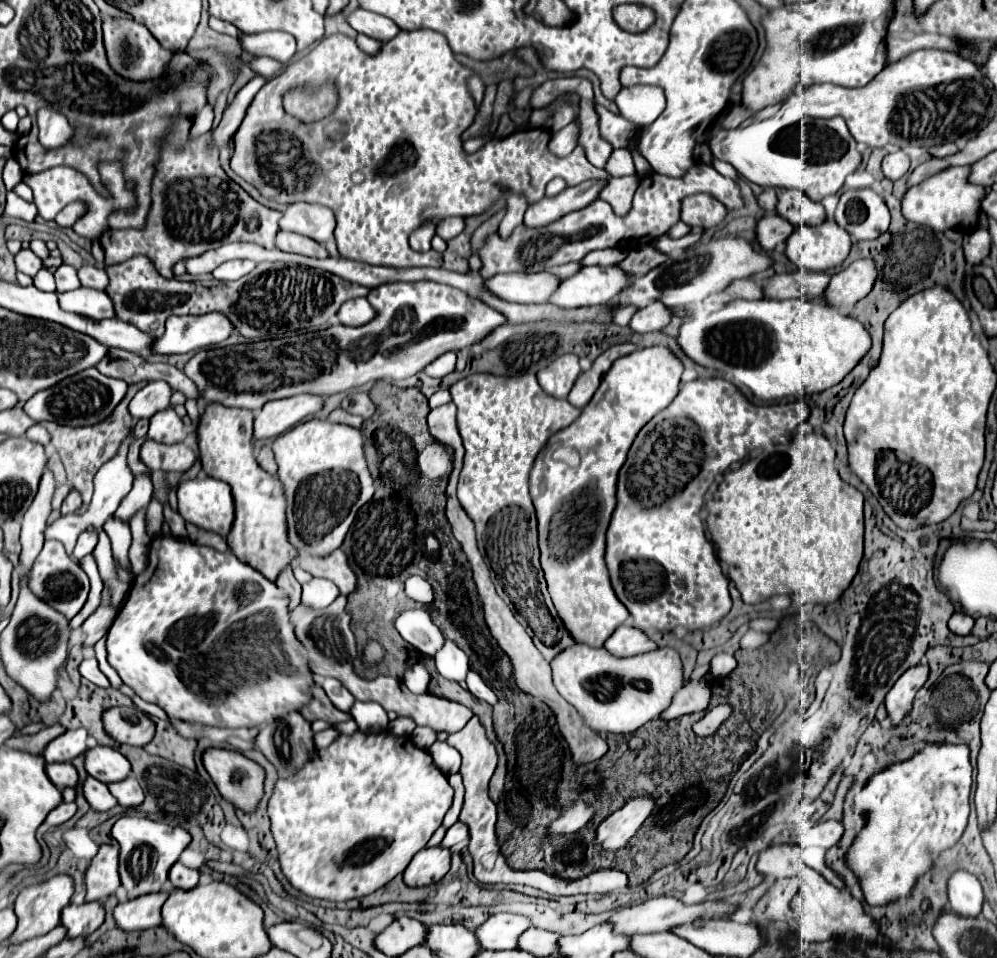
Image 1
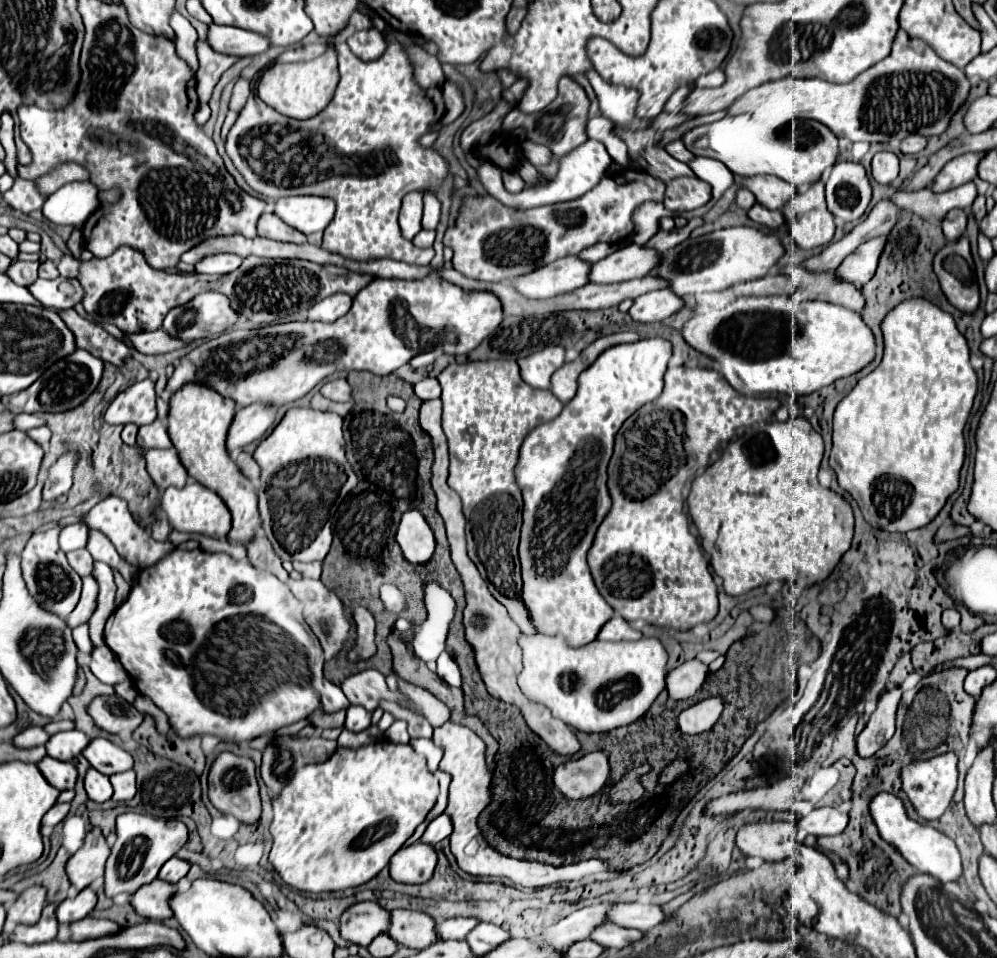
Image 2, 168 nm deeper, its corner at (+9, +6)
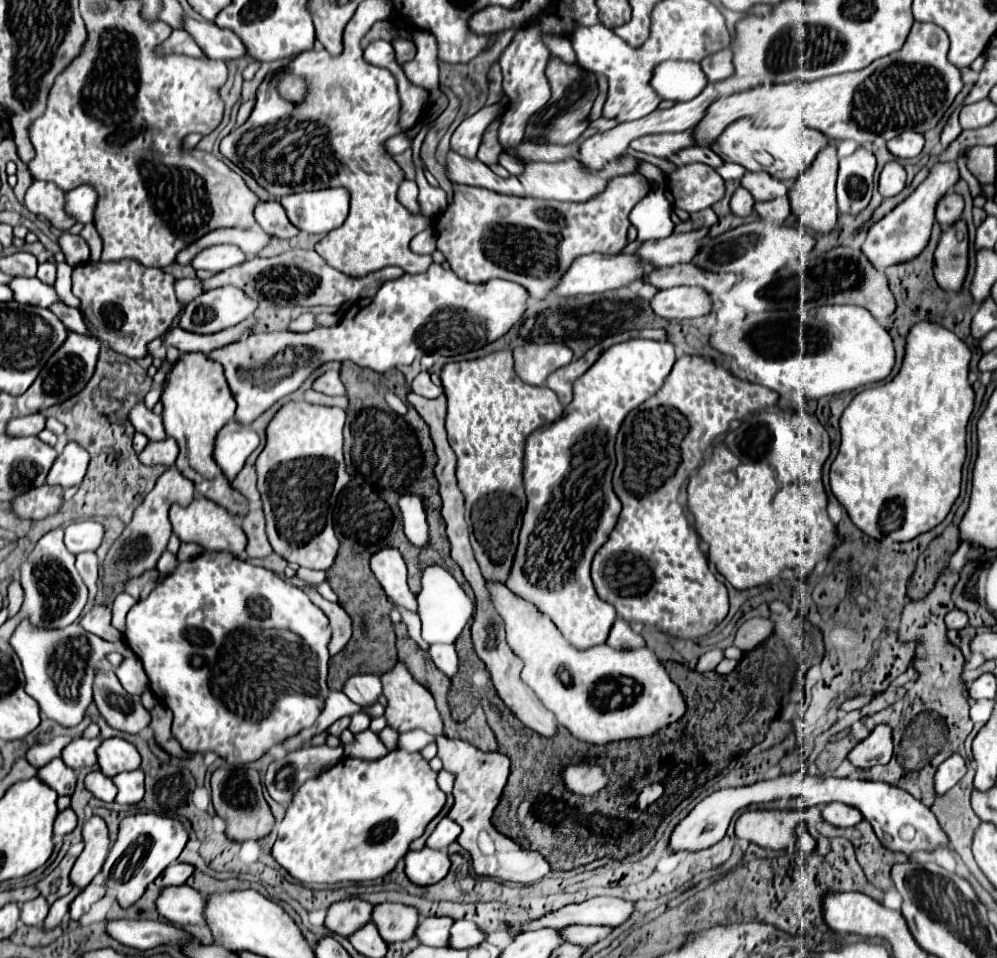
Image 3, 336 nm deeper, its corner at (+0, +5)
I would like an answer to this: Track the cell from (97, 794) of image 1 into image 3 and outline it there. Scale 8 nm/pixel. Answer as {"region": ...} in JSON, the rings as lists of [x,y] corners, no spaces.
{"region":[[[101,771],[89,773],[87,779],[85,779],[85,787],[87,787],[97,799],[101,799],[101,801],[107,801],[107,803],[115,801],[117,787],[115,787],[115,783],[113,783],[109,777],[105,777]]]}

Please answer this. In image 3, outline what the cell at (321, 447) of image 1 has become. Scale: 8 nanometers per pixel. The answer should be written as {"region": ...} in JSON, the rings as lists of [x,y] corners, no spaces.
{"region":[[[289,401],[271,419],[267,445],[255,463],[269,543],[279,557],[307,569],[327,571],[339,551],[333,511],[341,491],[351,481],[343,461],[343,425],[345,411],[339,407]]]}

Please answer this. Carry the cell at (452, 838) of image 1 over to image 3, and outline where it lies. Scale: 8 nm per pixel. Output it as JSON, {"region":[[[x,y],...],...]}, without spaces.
{"region":[[[443,817],[437,823],[435,831],[429,835],[427,847],[431,847],[431,849],[447,849],[457,839],[459,833],[461,833],[461,827],[455,821],[451,821],[449,817]]]}

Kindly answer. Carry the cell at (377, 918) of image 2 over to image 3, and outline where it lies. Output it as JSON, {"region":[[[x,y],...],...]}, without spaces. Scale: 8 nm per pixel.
{"region":[[[363,899],[337,901],[337,903],[333,903],[329,907],[325,925],[333,933],[349,937],[355,931],[359,931],[359,927],[371,923],[371,911],[373,911],[373,905],[367,903],[367,901],[363,901]]]}

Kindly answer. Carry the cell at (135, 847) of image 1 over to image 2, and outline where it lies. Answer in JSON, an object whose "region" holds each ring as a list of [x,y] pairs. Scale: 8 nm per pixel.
{"region":[[[126,812],[116,818],[116,844],[104,866],[104,892],[108,898],[116,894],[134,894],[140,886],[152,882],[166,860],[170,860],[188,840],[188,830],[180,820],[164,820],[148,814]]]}

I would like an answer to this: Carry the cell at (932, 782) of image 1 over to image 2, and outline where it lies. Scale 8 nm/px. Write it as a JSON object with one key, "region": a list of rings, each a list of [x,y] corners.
{"region":[[[954,752],[948,754],[940,754],[932,760],[924,760],[924,762],[912,762],[910,766],[902,768],[902,784],[904,784],[904,792],[908,794],[912,806],[916,808],[916,812],[926,818],[926,820],[934,820],[940,818],[946,810],[946,806],[950,806],[950,798],[954,796],[956,790],[956,780],[958,780],[958,758]]]}

